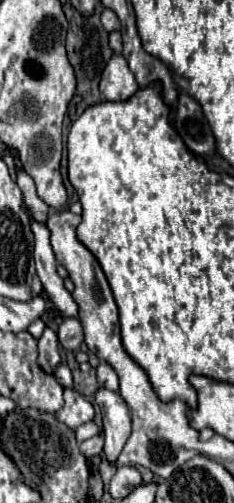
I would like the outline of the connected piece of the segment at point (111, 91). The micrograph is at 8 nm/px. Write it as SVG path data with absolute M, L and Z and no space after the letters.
M113 55L101 79L101 93L107 101L127 101L137 93L135 77L121 55Z

